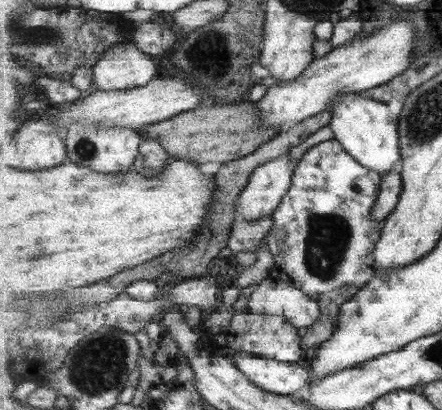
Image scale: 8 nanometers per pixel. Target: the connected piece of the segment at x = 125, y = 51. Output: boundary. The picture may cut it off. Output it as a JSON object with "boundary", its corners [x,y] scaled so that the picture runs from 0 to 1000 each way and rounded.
{"boundary":[[[299,102],[269,105],[244,124],[229,129],[226,144],[210,159],[210,190],[222,217],[231,222],[281,222],[308,217],[335,207],[348,188],[353,190],[353,151],[339,132],[321,124]]]}

